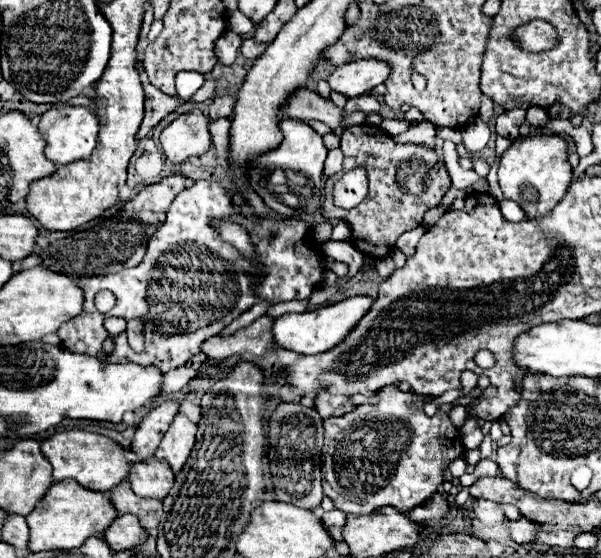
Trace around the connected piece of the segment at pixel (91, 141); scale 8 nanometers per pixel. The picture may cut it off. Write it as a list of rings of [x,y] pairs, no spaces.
[[[52,106],[40,116],[38,130],[46,140],[46,158],[54,164],[70,164],[92,154],[98,138],[98,120],[88,108],[82,106]]]

